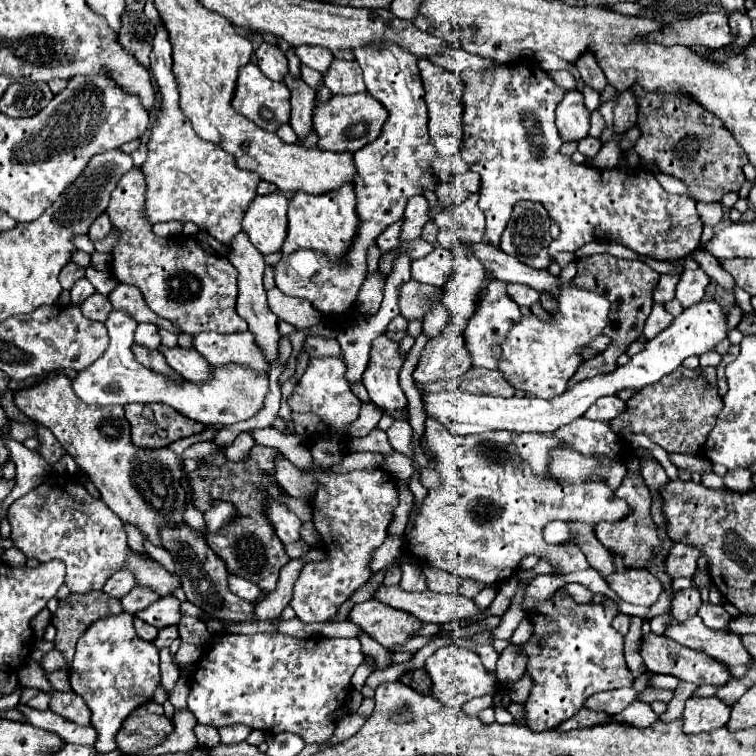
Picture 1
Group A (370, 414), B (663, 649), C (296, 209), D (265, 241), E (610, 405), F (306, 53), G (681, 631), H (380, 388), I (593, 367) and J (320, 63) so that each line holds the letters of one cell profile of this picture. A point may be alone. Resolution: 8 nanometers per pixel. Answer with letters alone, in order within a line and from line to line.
A
B
C
D
E
F J
G
H
I

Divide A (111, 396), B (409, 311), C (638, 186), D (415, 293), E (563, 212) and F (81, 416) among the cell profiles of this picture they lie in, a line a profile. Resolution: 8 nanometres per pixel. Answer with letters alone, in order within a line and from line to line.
A
B D
C E
F

